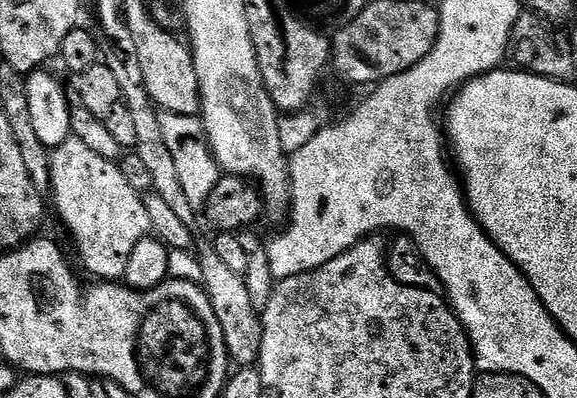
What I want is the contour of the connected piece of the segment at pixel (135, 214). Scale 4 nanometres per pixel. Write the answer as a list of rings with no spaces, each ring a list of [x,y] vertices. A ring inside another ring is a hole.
[[[72,136],[52,151],[49,182],[53,202],[63,225],[69,229],[77,250],[97,280],[124,279],[127,260],[139,240],[150,237],[145,199],[127,182],[127,176],[112,158],[91,152],[83,140]]]

